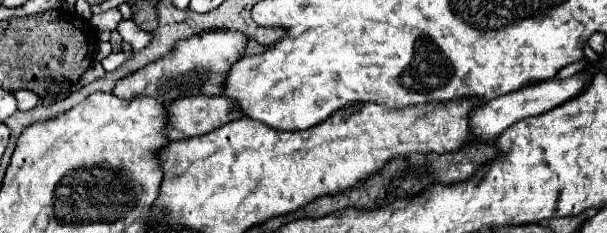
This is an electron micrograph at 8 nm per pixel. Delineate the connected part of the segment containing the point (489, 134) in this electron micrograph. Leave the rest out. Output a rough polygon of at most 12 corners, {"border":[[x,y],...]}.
{"border":[[582,72],[474,108],[470,130],[492,142],[508,126],[572,100]]}

